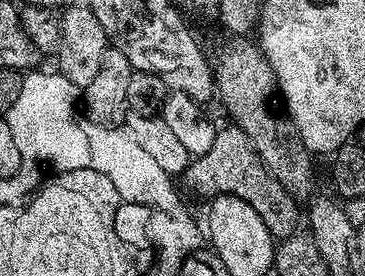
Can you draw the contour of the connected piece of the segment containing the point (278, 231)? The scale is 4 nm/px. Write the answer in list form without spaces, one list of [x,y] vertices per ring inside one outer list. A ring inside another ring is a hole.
[[[230,123],[224,125],[224,129],[216,128],[213,147],[192,160],[187,166],[187,172],[182,174],[181,181],[197,196],[205,199],[217,196],[237,196],[243,199],[257,211],[275,239],[293,235],[301,225],[300,202],[293,195],[289,195],[289,191],[285,191],[285,187],[281,187],[281,183],[273,179],[273,175],[269,175],[269,171],[261,163],[259,152],[255,150],[253,143],[249,143],[245,131]]]

